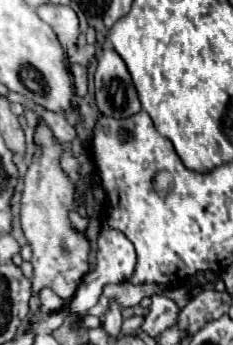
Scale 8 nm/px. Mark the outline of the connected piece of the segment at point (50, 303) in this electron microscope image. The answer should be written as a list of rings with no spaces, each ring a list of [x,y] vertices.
[[[41,290],[41,306],[45,314],[51,314],[51,312],[61,310],[65,306],[65,300],[59,298],[53,290]]]

